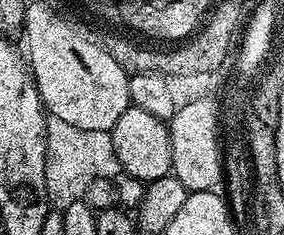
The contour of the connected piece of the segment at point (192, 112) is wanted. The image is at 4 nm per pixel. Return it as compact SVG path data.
M206 97L187 105L179 104L168 122L172 143L172 175L190 193L208 193L219 188L222 179L223 150L220 148L219 106Z

